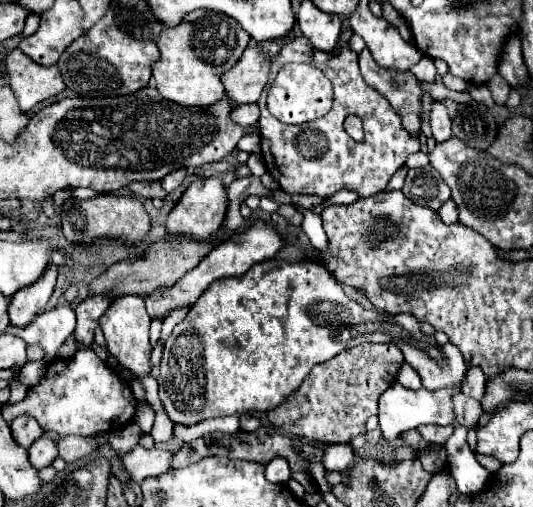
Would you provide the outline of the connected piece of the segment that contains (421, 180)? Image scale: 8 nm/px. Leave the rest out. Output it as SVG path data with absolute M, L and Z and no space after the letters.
M427 164L425 168L409 170L403 186L403 194L415 204L427 206L431 210L439 210L441 204L449 200L451 190L445 184L445 180L441 180L439 172Z

